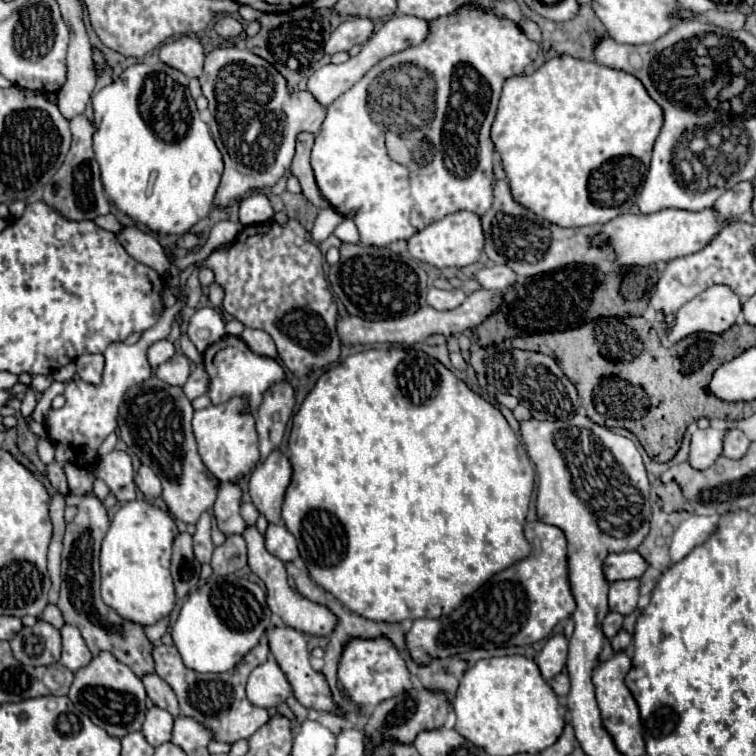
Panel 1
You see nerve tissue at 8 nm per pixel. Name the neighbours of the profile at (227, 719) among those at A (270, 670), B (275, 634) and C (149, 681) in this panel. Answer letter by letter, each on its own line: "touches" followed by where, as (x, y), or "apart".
A: touches (246, 684)
B: touches (267, 644)
C: touches (171, 688)

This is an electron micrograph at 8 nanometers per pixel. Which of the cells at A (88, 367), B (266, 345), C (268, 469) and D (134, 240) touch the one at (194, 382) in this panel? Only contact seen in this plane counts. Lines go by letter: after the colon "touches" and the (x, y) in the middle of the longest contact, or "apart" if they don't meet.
A: apart
B: apart
C: apart
D: apart

